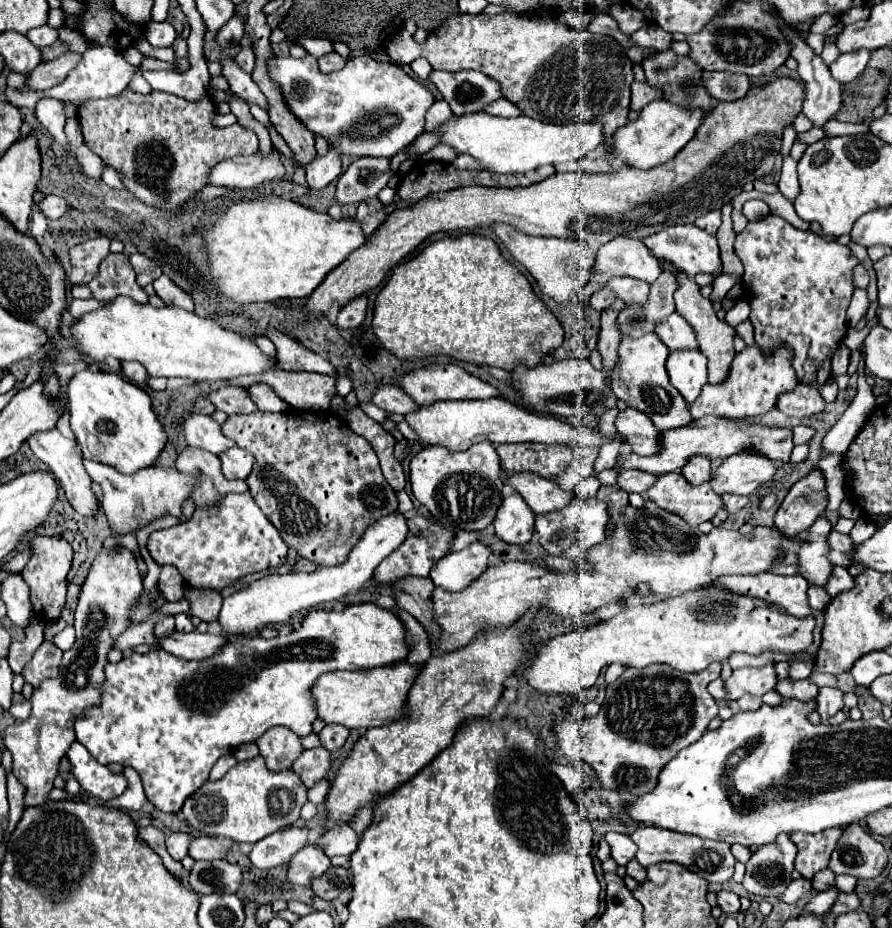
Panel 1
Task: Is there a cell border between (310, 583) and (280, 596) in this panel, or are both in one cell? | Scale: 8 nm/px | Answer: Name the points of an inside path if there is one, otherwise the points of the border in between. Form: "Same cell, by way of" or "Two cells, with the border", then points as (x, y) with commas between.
Same cell, by way of (294, 587)

